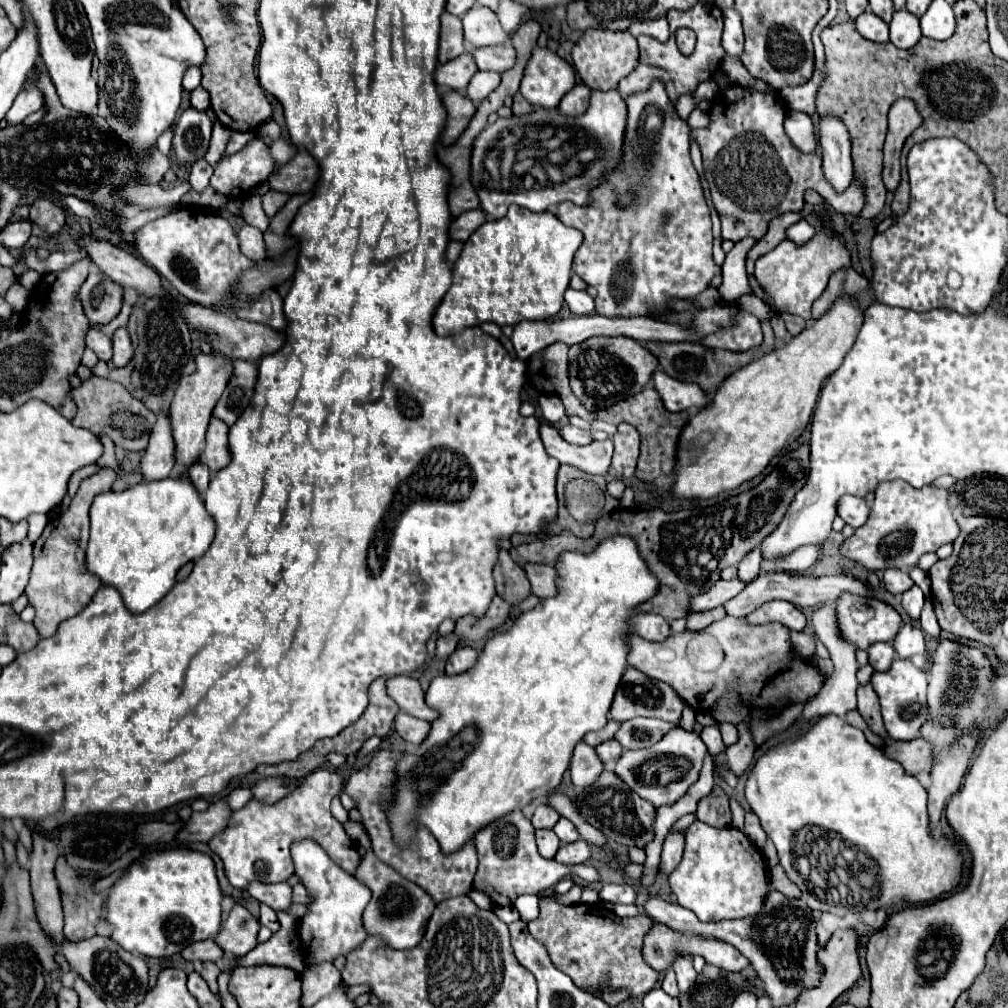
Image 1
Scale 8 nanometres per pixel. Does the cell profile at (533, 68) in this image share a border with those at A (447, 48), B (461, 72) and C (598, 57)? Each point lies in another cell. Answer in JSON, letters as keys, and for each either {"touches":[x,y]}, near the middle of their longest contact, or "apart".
{"A":"apart","B":"apart","C":{"touches":[574,70]}}

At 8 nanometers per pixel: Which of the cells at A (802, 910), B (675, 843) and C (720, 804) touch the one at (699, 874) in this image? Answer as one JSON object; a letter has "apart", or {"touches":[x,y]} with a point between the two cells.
{"A":{"touches":[724,919]},"B":{"touches":[682,853]},"C":{"touches":[712,825]}}

